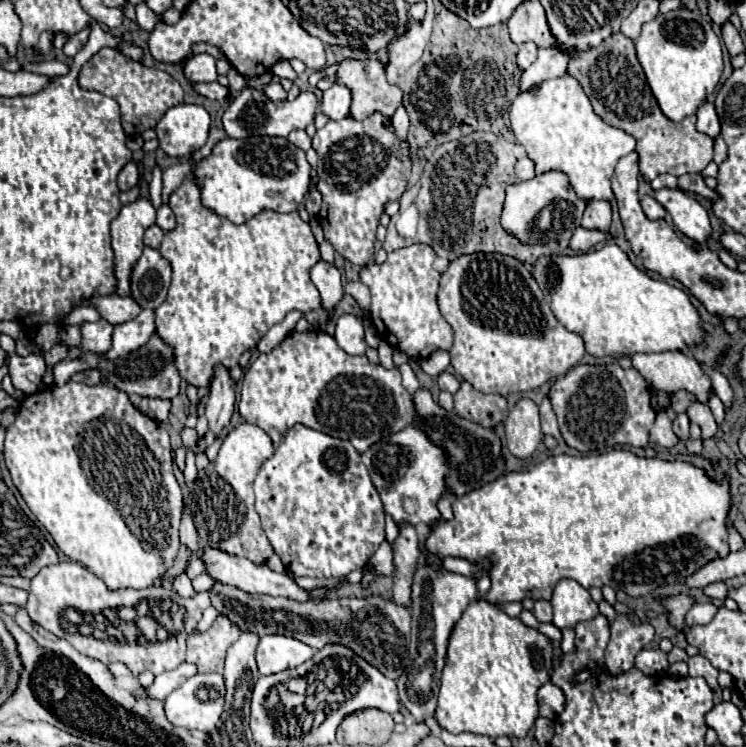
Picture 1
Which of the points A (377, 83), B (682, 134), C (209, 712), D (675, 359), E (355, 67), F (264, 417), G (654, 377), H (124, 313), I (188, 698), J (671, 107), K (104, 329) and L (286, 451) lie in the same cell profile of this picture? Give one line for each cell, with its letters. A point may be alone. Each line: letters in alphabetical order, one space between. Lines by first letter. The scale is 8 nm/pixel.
A E
B
C I
D G
F
H
J
K
L

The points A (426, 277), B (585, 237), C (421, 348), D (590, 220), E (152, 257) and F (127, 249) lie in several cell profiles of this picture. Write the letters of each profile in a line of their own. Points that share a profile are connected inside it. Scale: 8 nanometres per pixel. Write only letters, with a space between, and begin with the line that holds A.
A C
B
D
E
F

